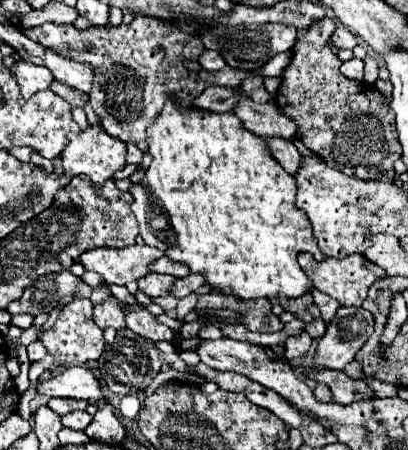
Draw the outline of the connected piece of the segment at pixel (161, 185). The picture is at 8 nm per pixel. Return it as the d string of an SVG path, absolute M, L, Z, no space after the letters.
M169 98L157 120L147 128L147 142L153 162L145 178L129 188L135 198L131 208L145 244L165 250L169 260L185 264L191 274L201 274L213 290L241 300L267 298L273 302L277 298L299 298L313 290L297 262L297 254L311 252L315 260L325 256L313 238L307 214L295 206L295 178L269 156L263 138L259 140L259 136L245 130L233 112L211 114L179 108Z

